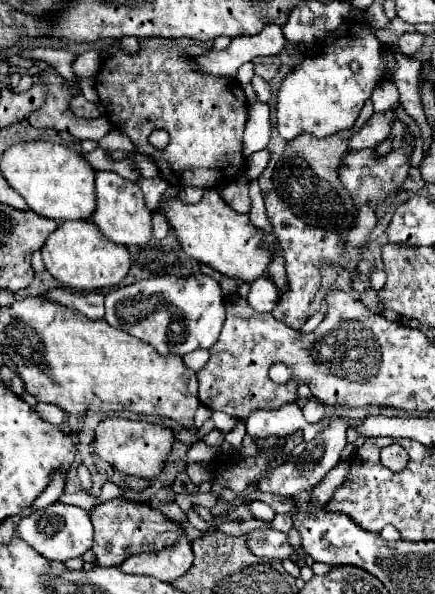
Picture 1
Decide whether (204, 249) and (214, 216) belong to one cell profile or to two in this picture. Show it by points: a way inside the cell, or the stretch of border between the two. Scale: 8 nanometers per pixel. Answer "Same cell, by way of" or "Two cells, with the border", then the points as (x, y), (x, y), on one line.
Same cell, by way of (215, 233)

